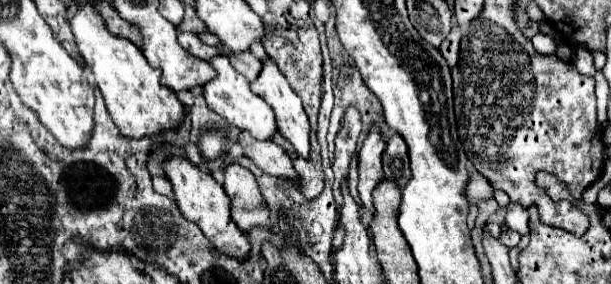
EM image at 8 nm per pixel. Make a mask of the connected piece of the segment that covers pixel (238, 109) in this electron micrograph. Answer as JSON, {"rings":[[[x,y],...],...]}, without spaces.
{"rings":[[[217,55],[217,57],[209,59],[209,65],[217,71],[215,79],[203,85],[203,97],[205,97],[207,105],[209,105],[209,109],[213,109],[215,113],[219,113],[221,117],[225,117],[235,127],[249,131],[255,139],[261,139],[261,141],[271,139],[271,135],[277,129],[273,109],[261,97],[257,97],[255,93],[251,93],[249,81],[231,67],[231,63],[229,63],[229,59],[225,55]]]}

